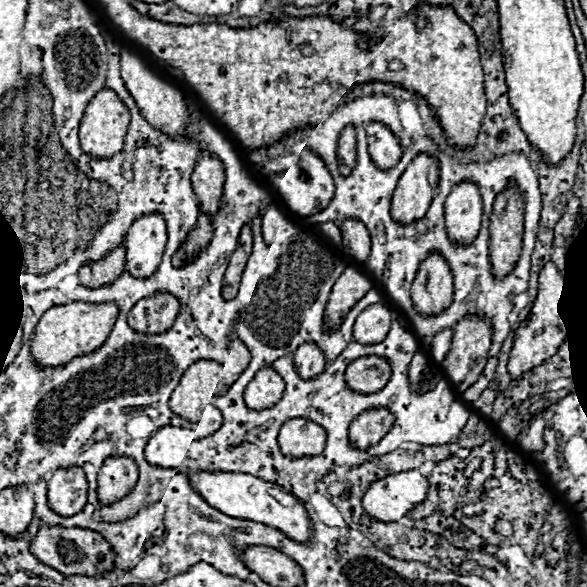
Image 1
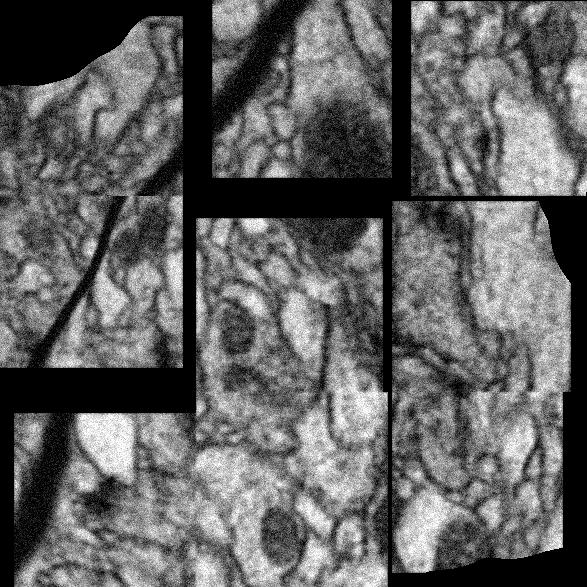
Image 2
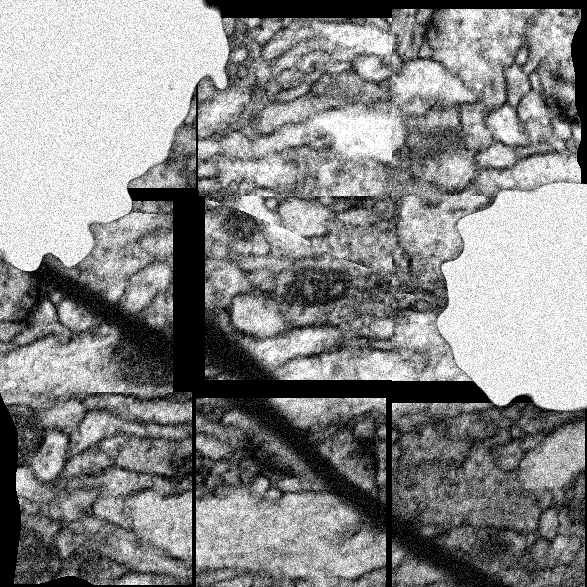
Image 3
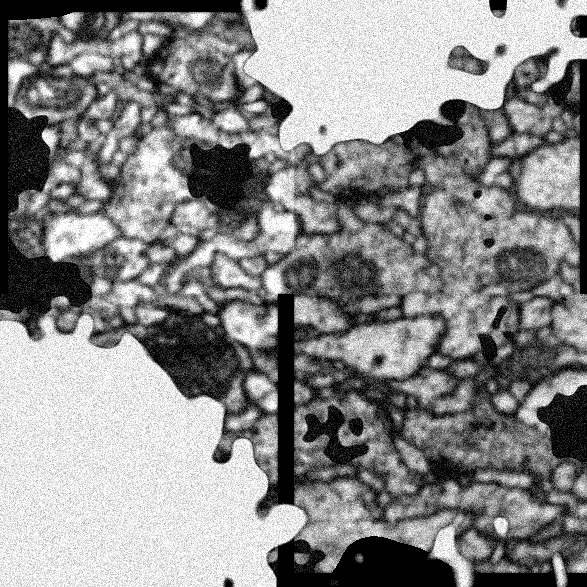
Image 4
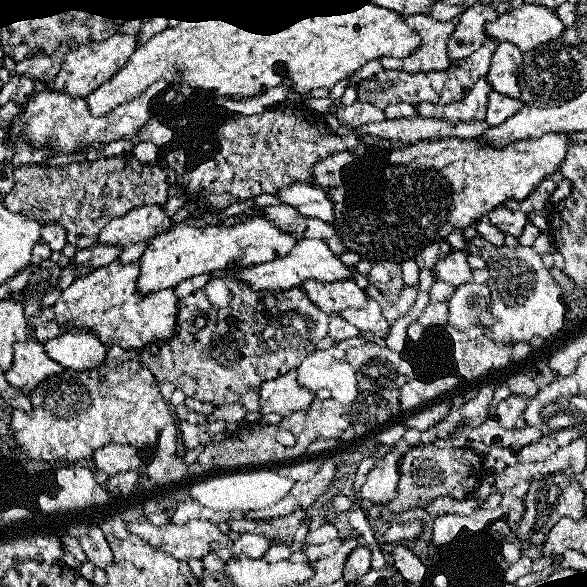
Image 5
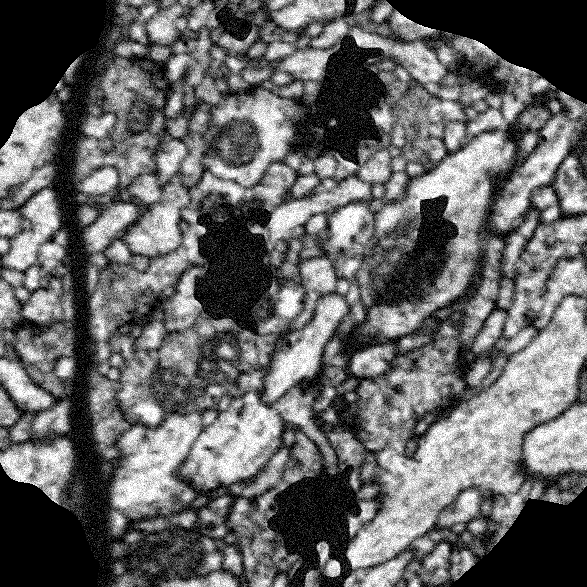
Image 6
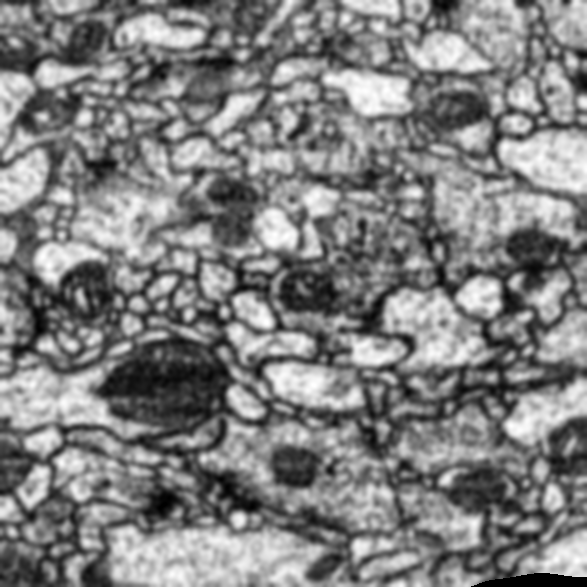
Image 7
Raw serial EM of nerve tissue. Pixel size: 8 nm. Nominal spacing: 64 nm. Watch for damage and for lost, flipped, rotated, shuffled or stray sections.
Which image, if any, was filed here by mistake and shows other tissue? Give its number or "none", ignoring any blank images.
1

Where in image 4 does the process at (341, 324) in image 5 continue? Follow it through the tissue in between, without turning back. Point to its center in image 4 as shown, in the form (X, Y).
(254, 266)

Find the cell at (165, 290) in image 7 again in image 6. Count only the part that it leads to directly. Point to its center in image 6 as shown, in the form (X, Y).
(324, 169)

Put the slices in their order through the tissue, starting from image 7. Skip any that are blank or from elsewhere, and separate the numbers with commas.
7, 3, 5, 4, 2, 6

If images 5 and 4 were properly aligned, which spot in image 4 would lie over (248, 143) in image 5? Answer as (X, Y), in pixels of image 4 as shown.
(316, 449)

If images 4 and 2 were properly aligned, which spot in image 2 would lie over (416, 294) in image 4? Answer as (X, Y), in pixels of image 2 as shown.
(309, 414)

